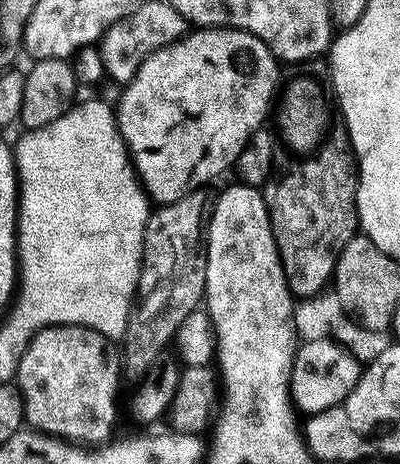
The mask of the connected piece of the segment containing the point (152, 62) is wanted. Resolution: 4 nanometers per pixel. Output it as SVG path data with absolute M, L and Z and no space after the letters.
M201 27L189 31L141 62L132 79L123 85L120 101L115 101L114 117L132 166L153 205L172 204L193 191L194 185L208 186L204 184L235 165L246 142L267 116L269 119L281 83L279 67L272 51L257 36L237 28Z

